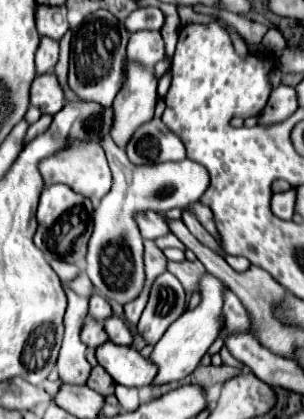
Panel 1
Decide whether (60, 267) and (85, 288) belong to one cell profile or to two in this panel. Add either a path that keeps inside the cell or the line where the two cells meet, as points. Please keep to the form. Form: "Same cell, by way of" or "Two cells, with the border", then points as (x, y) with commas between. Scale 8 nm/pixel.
Two cells, with the border (61, 282), (70, 282), (72, 279), (75, 279), (77, 276), (79, 276), (81, 272)

